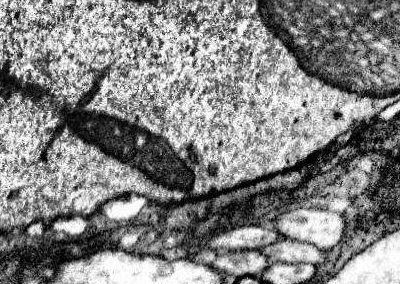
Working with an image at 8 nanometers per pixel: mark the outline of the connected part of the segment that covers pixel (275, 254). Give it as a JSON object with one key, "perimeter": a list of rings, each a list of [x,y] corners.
{"perimeter":[[[280,239],[278,243],[264,247],[262,253],[270,261],[282,261],[282,263],[312,263],[316,267],[324,265],[330,257],[328,251],[318,249],[312,243],[302,243],[294,239]]]}

